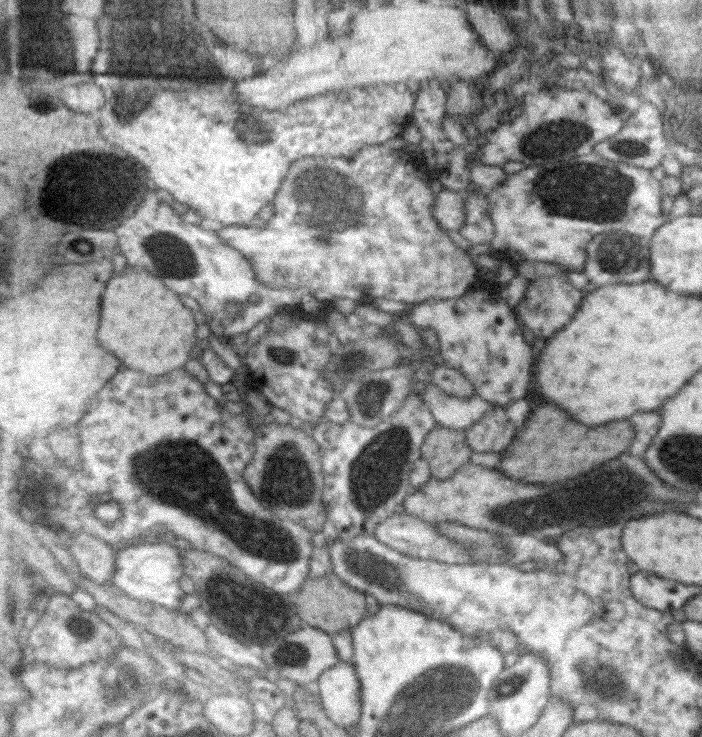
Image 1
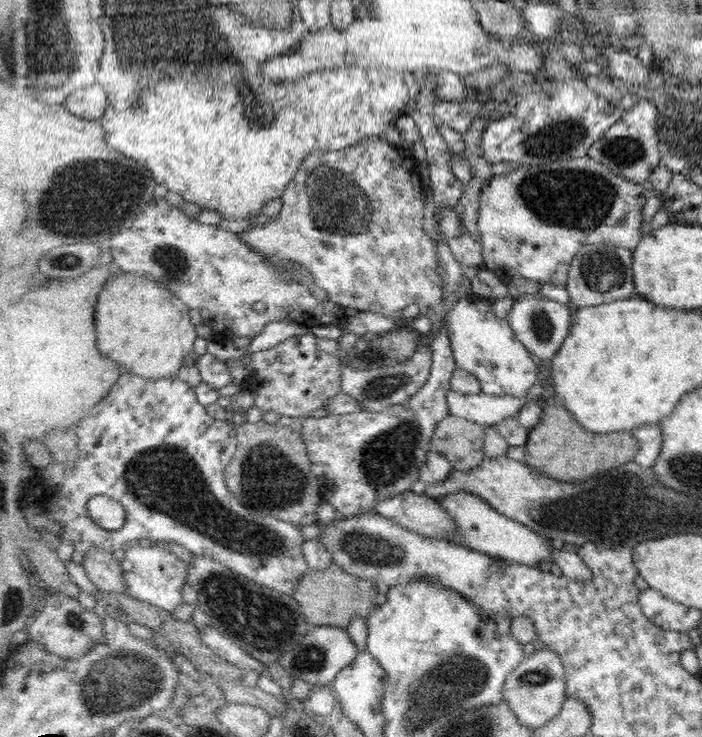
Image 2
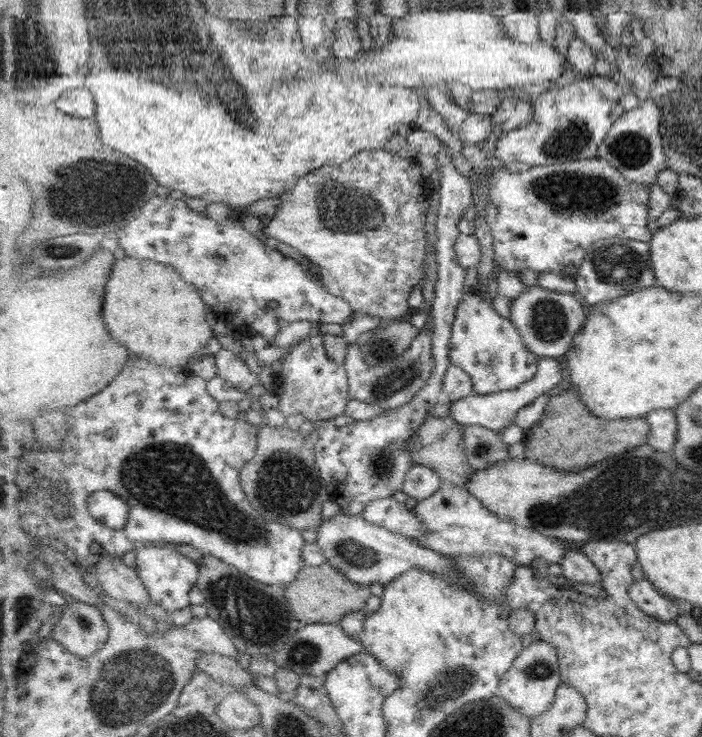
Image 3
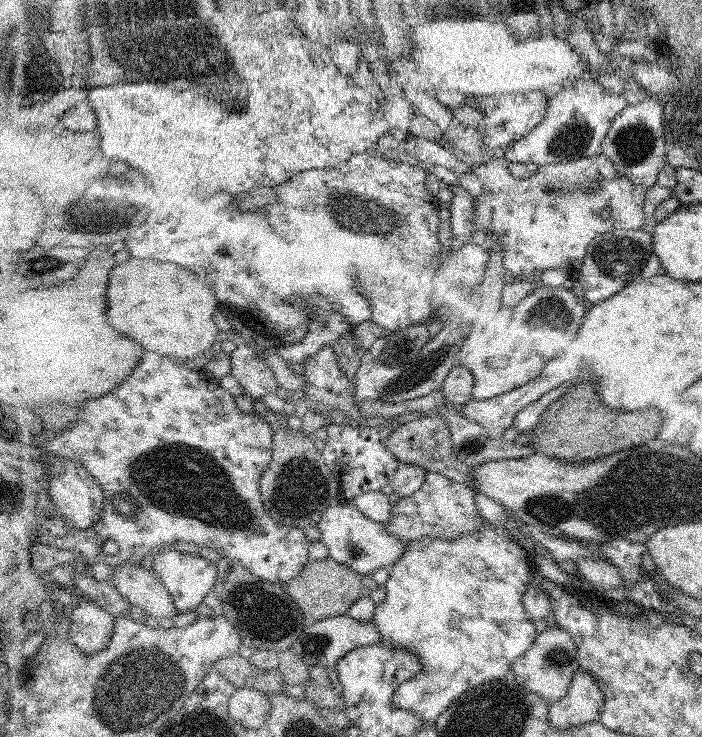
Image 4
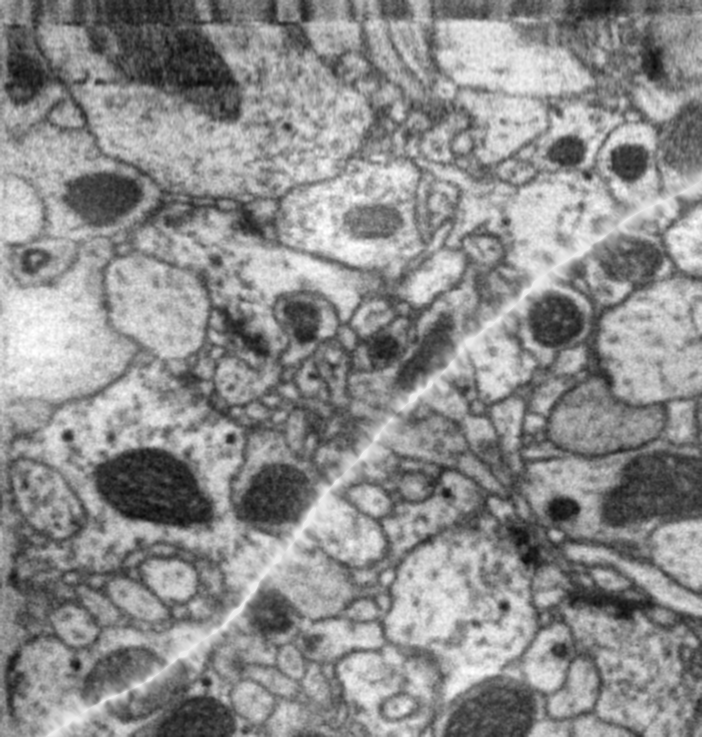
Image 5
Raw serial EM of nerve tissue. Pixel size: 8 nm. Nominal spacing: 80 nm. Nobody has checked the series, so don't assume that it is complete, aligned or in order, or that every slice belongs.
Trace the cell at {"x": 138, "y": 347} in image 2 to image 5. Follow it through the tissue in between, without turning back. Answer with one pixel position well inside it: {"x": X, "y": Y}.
{"x": 168, "y": 309}

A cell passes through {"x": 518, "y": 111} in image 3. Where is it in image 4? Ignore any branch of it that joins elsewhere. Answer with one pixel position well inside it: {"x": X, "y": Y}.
{"x": 508, "y": 118}

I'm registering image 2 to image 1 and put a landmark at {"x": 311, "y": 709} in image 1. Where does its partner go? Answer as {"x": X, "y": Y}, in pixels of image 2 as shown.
{"x": 325, "y": 711}

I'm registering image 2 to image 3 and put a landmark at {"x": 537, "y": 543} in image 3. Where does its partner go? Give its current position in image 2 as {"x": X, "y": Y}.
{"x": 545, "y": 546}

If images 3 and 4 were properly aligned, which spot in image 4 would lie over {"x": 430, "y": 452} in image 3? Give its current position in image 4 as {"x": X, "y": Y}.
{"x": 421, "y": 448}

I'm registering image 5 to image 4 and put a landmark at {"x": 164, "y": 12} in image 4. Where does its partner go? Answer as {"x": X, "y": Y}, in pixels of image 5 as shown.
{"x": 152, "y": 14}

